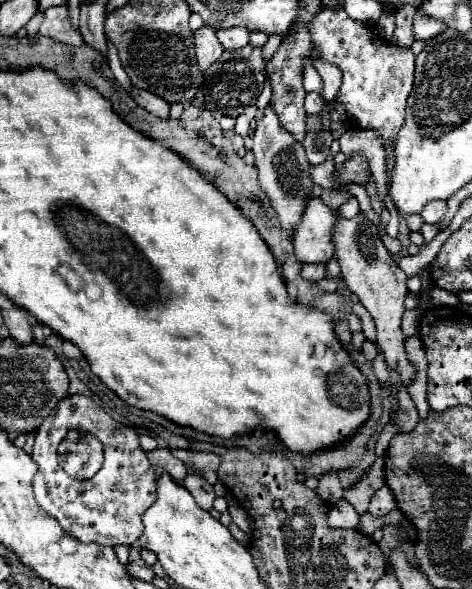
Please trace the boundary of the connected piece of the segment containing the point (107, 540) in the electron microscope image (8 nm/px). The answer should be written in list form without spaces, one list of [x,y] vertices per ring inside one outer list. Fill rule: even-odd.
[[[71,396],[41,424],[31,456],[39,466],[35,474],[37,504],[73,538],[83,544],[131,546],[143,534],[141,516],[155,502],[157,482],[147,452],[139,446],[139,436],[133,428],[111,420],[97,404],[89,402],[89,398]],[[69,430],[87,430],[97,436],[105,448],[103,468],[91,480],[73,480],[57,462],[57,446]]]

